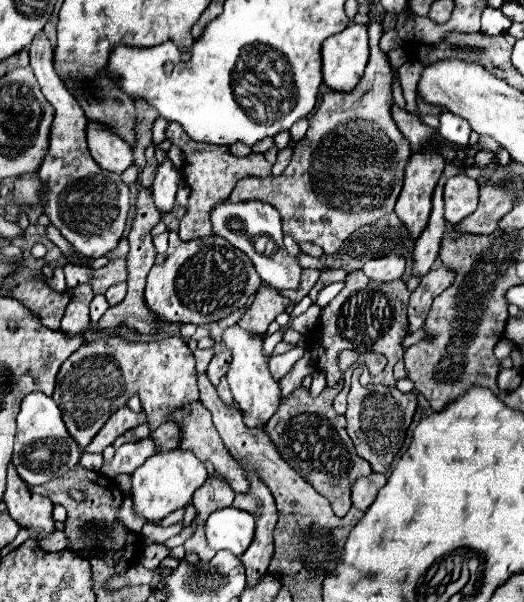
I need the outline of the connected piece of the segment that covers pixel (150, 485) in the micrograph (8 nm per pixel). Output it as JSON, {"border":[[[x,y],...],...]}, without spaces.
{"border":[[[165,450],[155,452],[141,468],[133,472],[133,504],[135,512],[141,514],[147,522],[159,522],[169,512],[183,508],[191,502],[193,492],[207,480],[207,468],[197,456],[189,450]]]}

